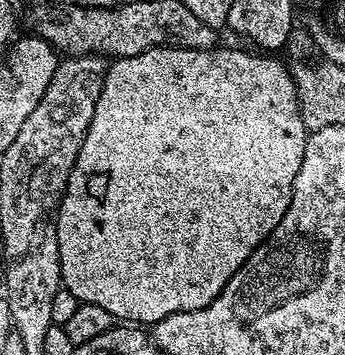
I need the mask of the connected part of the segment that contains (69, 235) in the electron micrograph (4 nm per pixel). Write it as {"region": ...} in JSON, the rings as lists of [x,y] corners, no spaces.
{"region":[[[216,45],[210,51],[188,47],[154,47],[133,57],[115,59],[108,66],[101,97],[97,97],[93,121],[71,170],[66,196],[57,208],[59,220],[53,223],[61,253],[62,286],[73,293],[80,303],[101,305],[112,320],[126,321],[131,325],[154,325],[173,313],[208,307],[225,289],[225,285],[229,285],[233,273],[237,273],[237,269],[241,269],[241,265],[245,265],[251,254],[270,237],[273,229],[277,229],[295,192],[309,132],[299,116],[295,76],[289,67],[287,71],[286,65],[275,59],[279,57],[251,51],[238,51],[235,47],[222,45]]]}

